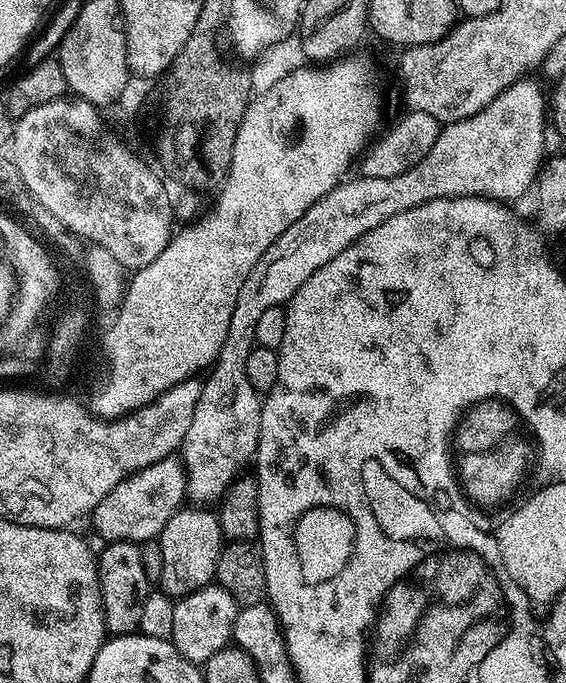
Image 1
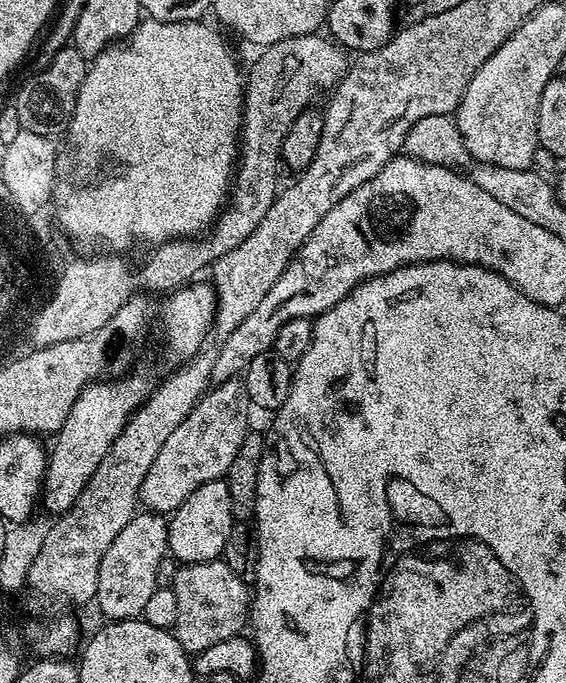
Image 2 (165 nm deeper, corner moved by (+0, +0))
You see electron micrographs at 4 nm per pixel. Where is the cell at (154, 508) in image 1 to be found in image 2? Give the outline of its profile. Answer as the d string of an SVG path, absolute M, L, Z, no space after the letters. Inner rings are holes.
M243 379L227 380L209 387L204 397L194 406L194 410L190 410L190 414L186 414L183 422L170 433L170 438L166 438L162 450L158 450L158 458L154 458L154 466L146 470L146 478L140 487L139 503L149 512L171 514L178 506L182 506L182 502L186 502L186 498L190 498L190 494L194 494L194 490L198 490L198 486L202 486L202 482L227 477L230 462L234 462L234 454L238 454L238 446L242 446L250 431L248 408L250 409L250 401Z

